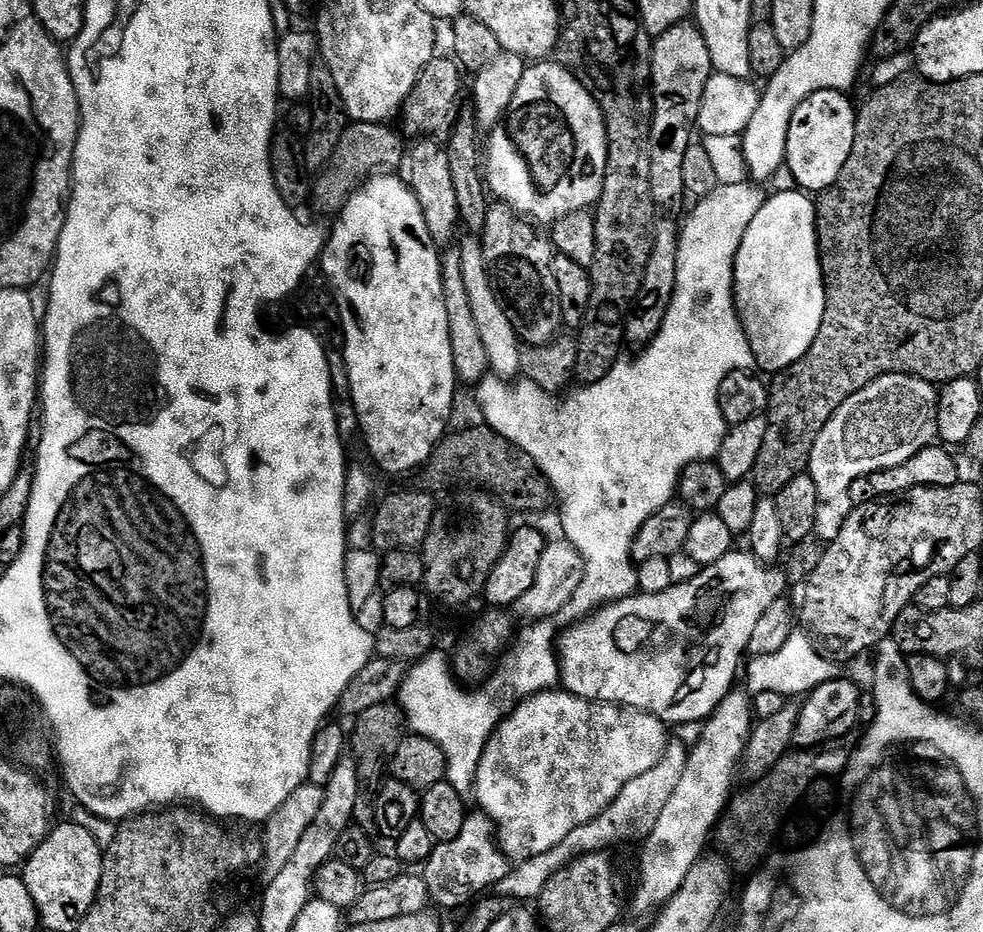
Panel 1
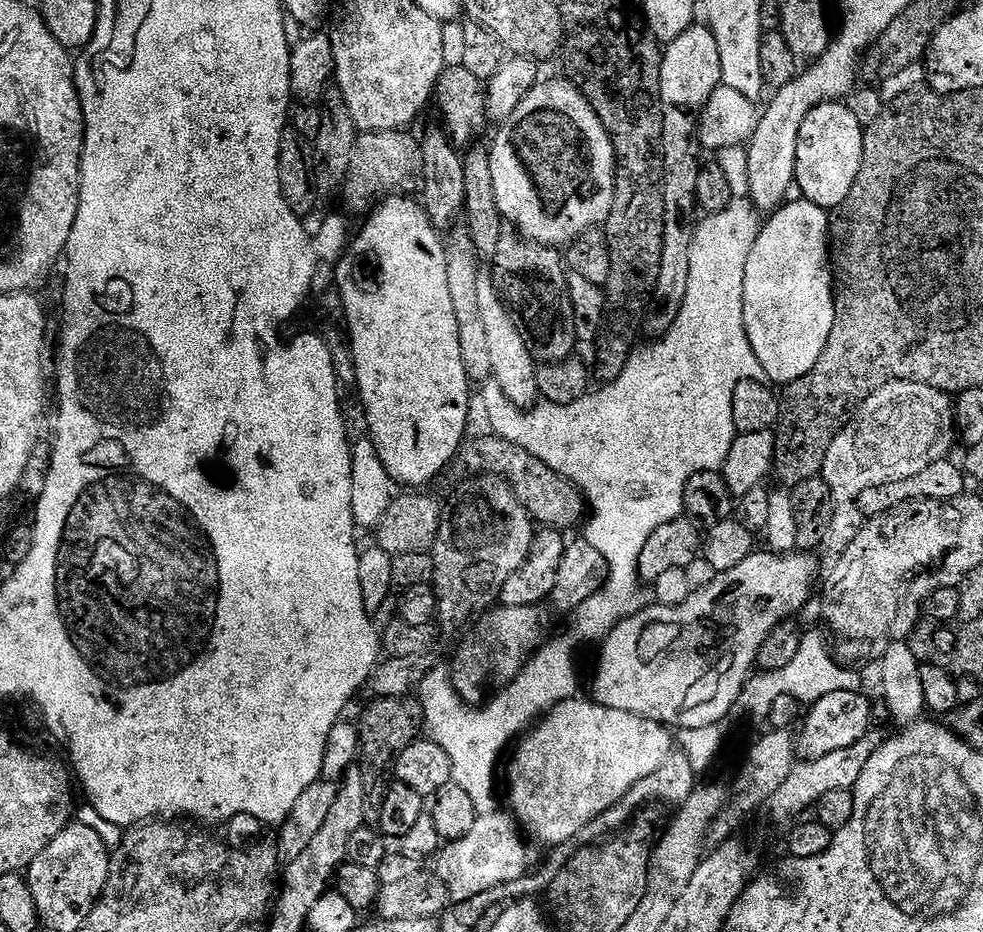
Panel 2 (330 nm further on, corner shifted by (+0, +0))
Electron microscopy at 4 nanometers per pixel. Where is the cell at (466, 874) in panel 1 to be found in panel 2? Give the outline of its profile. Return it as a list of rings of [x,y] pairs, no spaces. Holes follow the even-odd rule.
[[[492,812],[489,816],[477,815],[474,826],[470,826],[465,836],[447,841],[435,853],[434,876],[442,882],[452,904],[465,902],[476,894],[485,893],[495,885],[525,876],[533,867],[534,860],[532,862],[527,846],[520,837],[516,836],[517,829],[513,821],[507,815],[505,816],[500,812]]]

